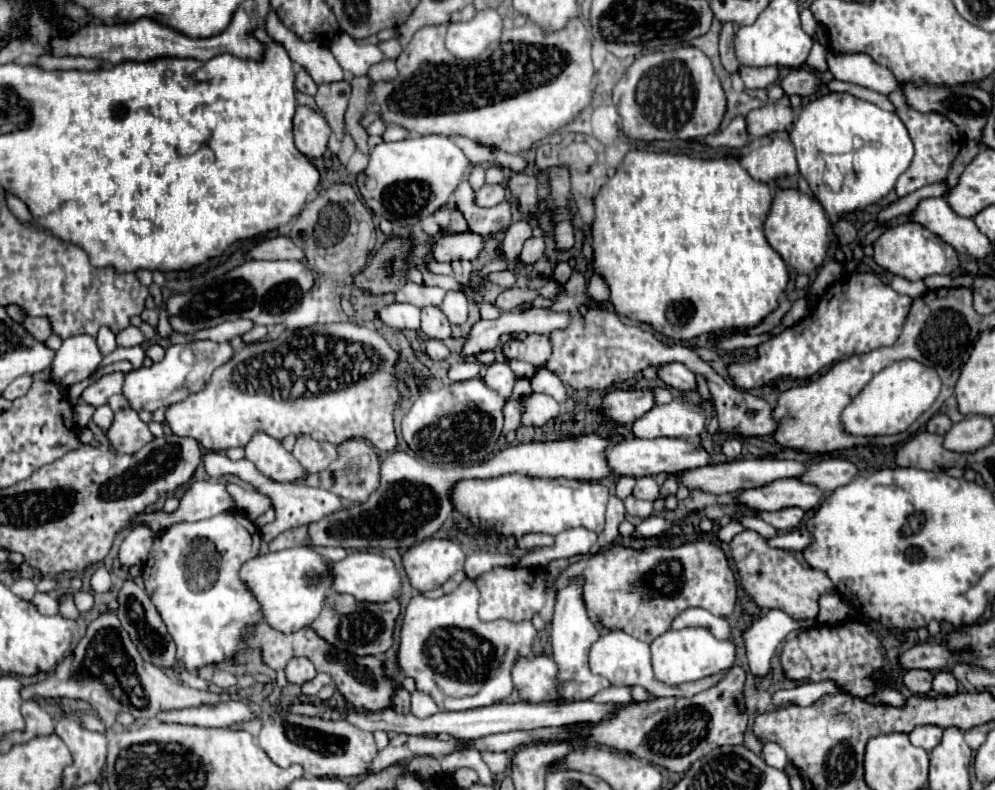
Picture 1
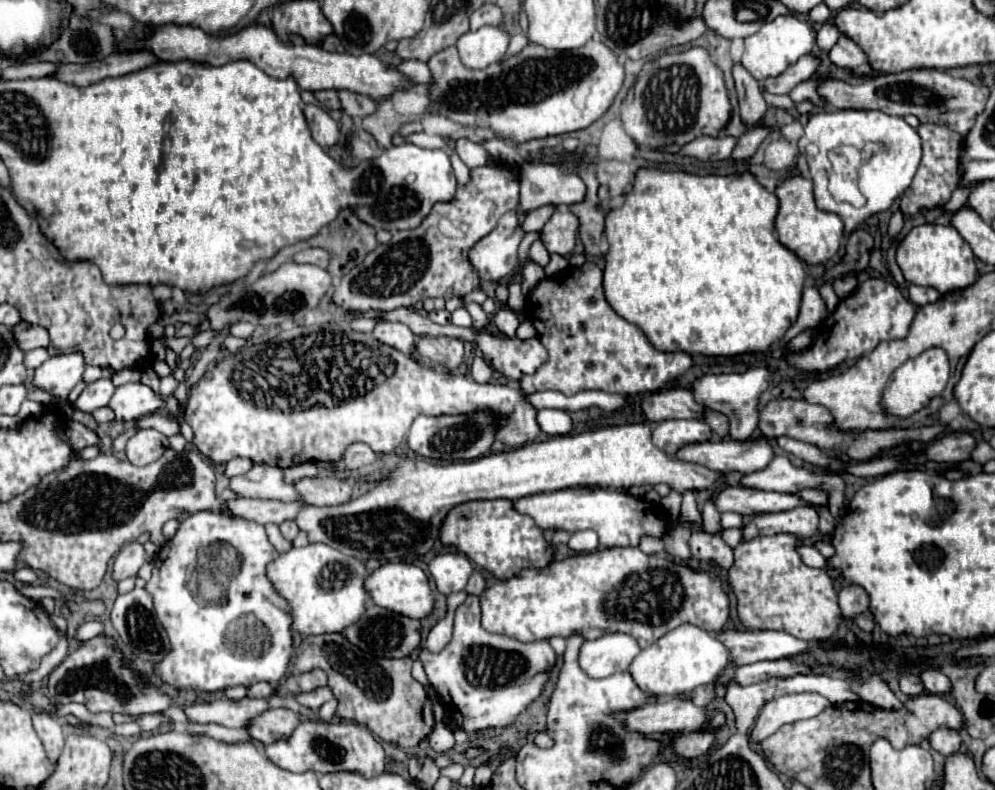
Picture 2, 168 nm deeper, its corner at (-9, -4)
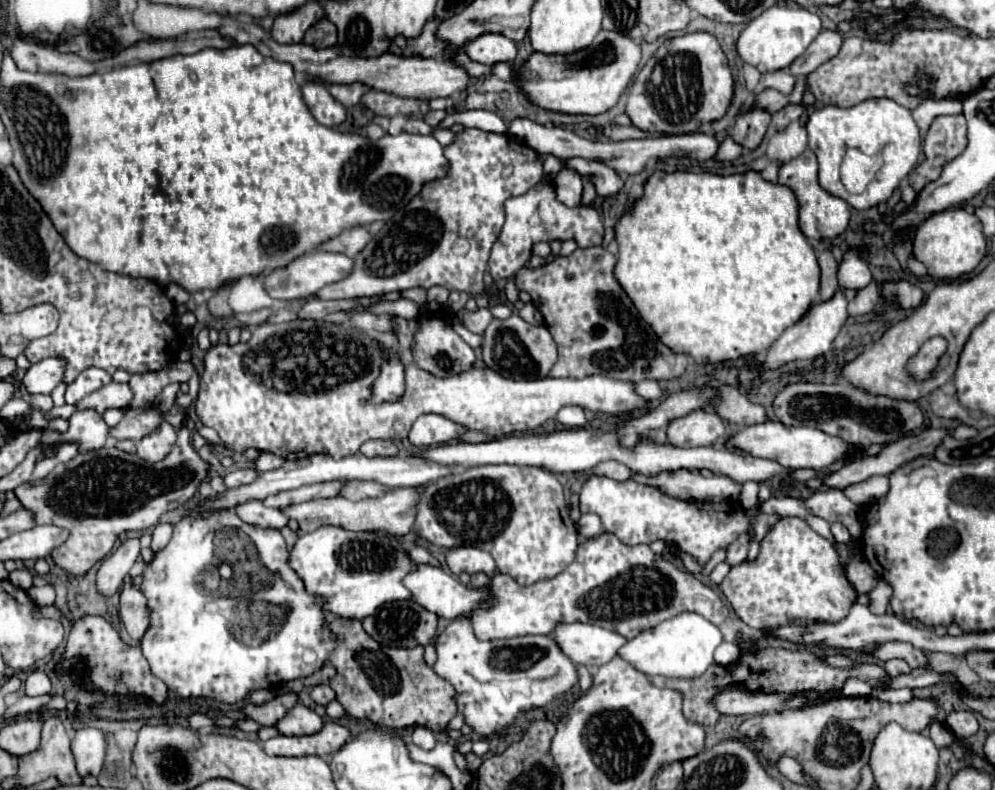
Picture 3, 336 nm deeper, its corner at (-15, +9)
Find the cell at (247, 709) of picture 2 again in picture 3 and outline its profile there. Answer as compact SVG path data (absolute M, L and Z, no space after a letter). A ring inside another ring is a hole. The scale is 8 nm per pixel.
M281 693L277 695L273 701L265 703L265 705L245 705L245 715L261 725L275 725L279 719L283 719L287 715L287 711L299 701L297 693Z

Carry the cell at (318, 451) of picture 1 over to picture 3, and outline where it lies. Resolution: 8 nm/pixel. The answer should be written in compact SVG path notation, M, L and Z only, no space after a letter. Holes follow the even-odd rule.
M367 441L361 445L361 453L365 457L397 457L401 451L393 441Z

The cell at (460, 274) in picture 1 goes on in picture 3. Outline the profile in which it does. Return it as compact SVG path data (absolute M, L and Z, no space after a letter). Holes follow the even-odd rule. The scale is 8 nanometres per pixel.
M463 309L463 311L459 311L457 313L457 317L459 317L459 321L471 331L471 333L475 333L475 335L483 335L485 333L485 327L491 323L491 319L493 319L493 315L489 313L489 309L479 309L479 311L467 311L467 309Z

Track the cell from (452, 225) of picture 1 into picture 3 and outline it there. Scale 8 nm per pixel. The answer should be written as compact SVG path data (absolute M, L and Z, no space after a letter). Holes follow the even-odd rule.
M463 129L455 135L453 143L445 147L445 157L449 161L447 177L441 177L439 181L429 181L423 185L421 193L413 197L403 213L395 213L383 229L373 237L367 247L355 257L353 273L337 283L331 283L319 293L315 293L315 299L355 299L355 297L371 297L377 293L391 293L411 287L423 287L429 289L433 285L441 285L449 291L465 291L469 295L483 293L483 273L487 271L487 259L489 251L499 237L499 231L505 221L503 203L505 199L513 195L527 193L535 183L543 177L543 157L535 153L535 149L515 141L511 135L505 133L489 133L481 129ZM465 239L469 243L469 251L455 253L455 241Z

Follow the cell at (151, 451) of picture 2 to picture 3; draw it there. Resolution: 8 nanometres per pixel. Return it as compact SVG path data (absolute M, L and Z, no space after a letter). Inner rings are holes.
M163 421L157 433L151 433L137 443L137 455L143 457L145 461L161 461L173 449L175 441L177 441L175 429Z

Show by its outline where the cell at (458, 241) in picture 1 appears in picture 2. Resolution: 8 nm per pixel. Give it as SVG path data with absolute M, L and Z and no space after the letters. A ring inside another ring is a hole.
M511 210L501 216L501 222L489 232L473 250L469 250L469 262L485 282L497 282L507 276L517 264L517 248L523 238L517 214Z

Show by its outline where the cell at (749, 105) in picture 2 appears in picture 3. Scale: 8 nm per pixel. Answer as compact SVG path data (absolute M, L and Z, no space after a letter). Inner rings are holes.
M753 109L745 115L741 115L735 123L735 127L729 131L731 137L735 137L735 141L739 141L739 145L743 145L743 149L755 149L759 147L767 125L771 121L771 115L759 109Z

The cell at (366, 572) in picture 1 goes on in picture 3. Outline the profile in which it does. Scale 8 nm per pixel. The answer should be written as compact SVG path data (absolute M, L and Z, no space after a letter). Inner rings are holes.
M419 565L419 569L409 573L403 583L413 593L413 601L417 601L425 609L429 609L445 619L455 619L455 617L463 617L463 615L469 617L475 609L481 609L481 607L489 609L493 605L491 585L485 585L483 589L471 589L469 585L463 585L457 577L447 575L443 569L431 567L431 565Z

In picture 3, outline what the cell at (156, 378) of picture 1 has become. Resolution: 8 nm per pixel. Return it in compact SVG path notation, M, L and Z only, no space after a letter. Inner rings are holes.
M107 383L103 389L97 389L95 393L89 393L83 397L83 401L77 401L77 411L83 409L95 409L99 415L103 415L111 407L129 407L133 399L133 393L127 383Z

